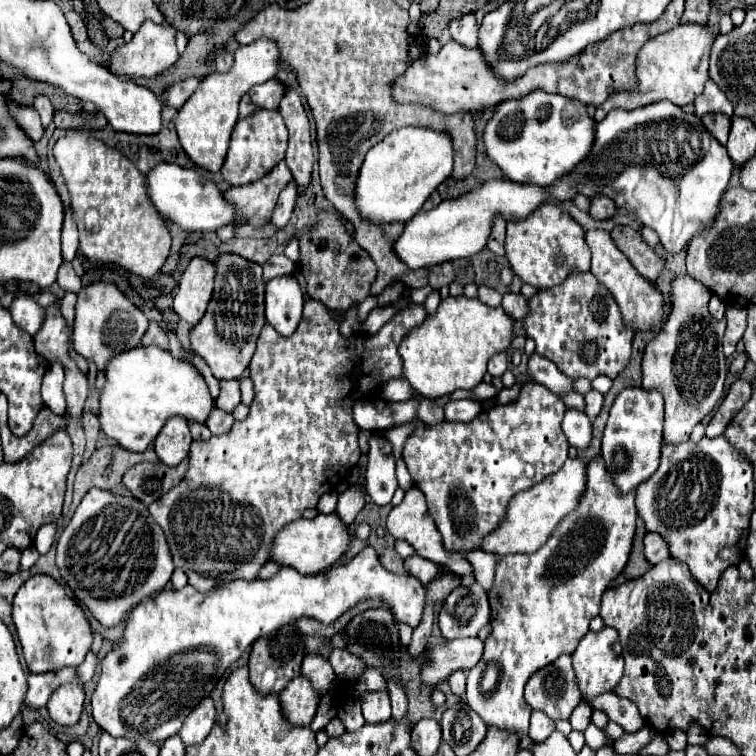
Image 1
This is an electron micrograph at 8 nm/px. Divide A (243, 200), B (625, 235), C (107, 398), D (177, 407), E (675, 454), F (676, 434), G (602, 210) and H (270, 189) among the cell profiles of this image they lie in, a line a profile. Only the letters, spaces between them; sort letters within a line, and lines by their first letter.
A H
B
C D
E
F
G

